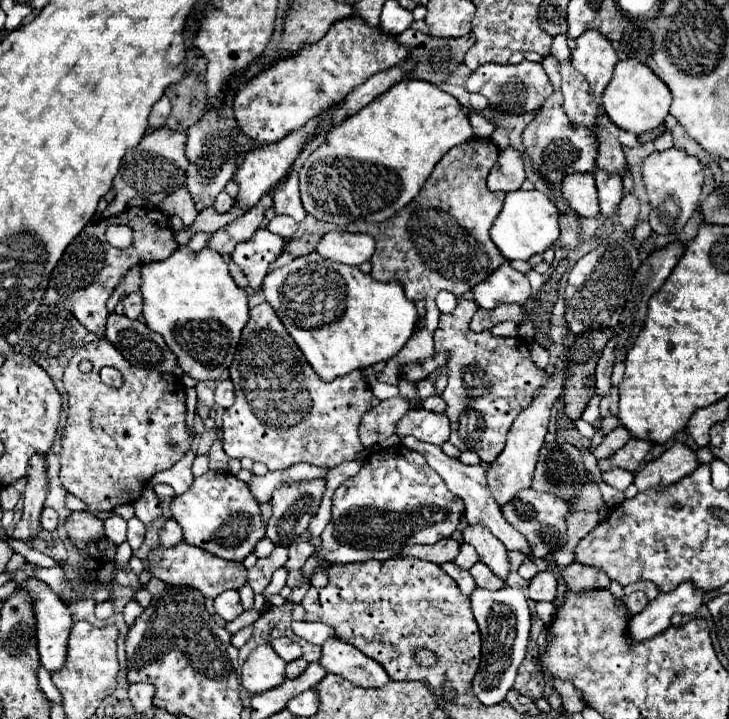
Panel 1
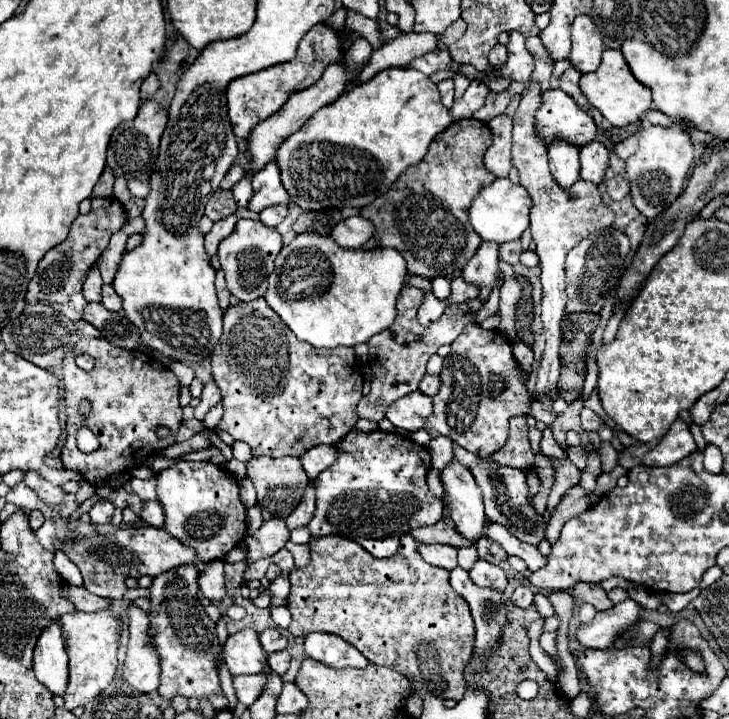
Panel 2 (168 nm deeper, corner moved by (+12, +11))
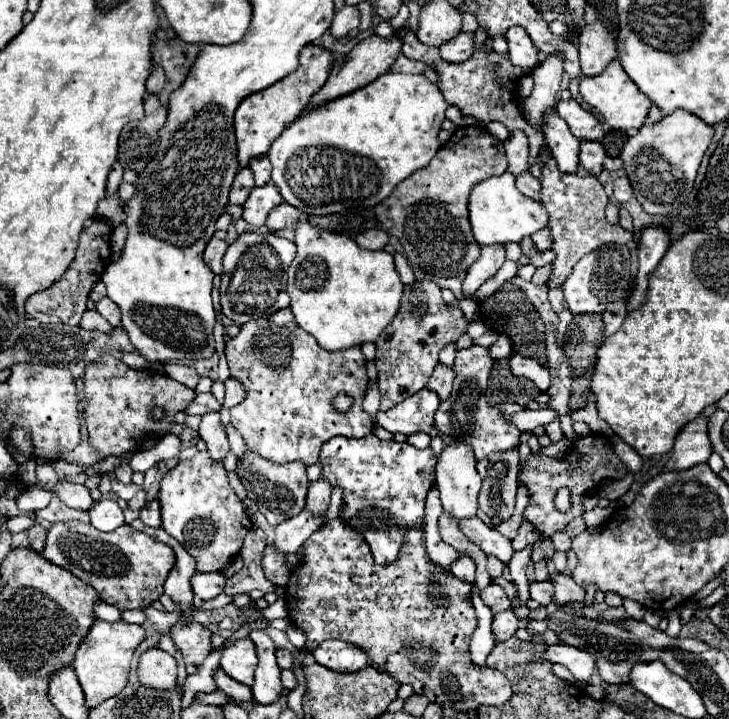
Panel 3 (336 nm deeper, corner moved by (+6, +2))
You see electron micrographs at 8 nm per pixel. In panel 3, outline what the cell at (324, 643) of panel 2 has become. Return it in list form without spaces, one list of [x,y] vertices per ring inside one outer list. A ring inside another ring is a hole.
[[[328,639],[320,643],[320,647],[312,651],[312,655],[320,665],[342,673],[354,673],[368,665],[366,653],[348,641]]]

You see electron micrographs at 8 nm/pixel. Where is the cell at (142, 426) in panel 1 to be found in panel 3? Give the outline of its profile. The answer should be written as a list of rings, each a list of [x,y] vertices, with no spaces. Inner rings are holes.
[[[102,355],[96,363],[86,369],[84,375],[86,393],[86,425],[90,433],[90,443],[100,455],[120,457],[126,451],[138,449],[152,433],[168,433],[174,415],[188,407],[196,393],[182,383],[170,379],[168,375],[156,373],[152,369],[136,371],[112,355]],[[162,407],[166,411],[164,421],[150,419],[150,411]]]

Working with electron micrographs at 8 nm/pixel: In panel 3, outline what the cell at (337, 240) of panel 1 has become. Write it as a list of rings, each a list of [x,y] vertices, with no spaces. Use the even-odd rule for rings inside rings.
[[[368,229],[356,237],[356,243],[364,249],[384,249],[388,243],[388,233],[384,229]]]

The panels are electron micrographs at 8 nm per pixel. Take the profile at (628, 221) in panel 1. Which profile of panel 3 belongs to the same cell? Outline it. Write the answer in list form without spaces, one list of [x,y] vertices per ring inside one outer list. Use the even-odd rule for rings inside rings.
[[[618,177],[614,181],[614,197],[618,203],[626,203],[632,197],[632,187],[630,187],[628,177]]]

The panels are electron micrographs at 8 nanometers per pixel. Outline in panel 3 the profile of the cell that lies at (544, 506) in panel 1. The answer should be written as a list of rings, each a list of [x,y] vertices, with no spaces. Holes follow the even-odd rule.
[[[516,447],[502,453],[490,453],[490,457],[478,461],[478,473],[482,477],[478,505],[488,517],[500,517],[506,521],[514,513],[518,465],[520,455]]]

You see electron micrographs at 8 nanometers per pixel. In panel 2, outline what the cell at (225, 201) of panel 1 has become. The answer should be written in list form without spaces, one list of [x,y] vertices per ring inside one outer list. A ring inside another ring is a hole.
[[[218,188],[218,190],[210,196],[204,214],[206,214],[210,220],[216,222],[216,220],[222,220],[222,218],[234,214],[236,208],[238,208],[238,206],[236,206],[236,202],[234,202],[234,198],[232,198],[232,192]]]

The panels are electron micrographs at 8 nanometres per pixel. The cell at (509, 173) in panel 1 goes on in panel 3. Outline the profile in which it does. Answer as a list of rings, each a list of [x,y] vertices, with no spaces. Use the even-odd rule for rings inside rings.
[[[512,131],[510,137],[504,141],[504,149],[506,149],[510,173],[520,175],[522,171],[528,169],[530,147],[528,147],[528,137],[524,135],[524,131]]]

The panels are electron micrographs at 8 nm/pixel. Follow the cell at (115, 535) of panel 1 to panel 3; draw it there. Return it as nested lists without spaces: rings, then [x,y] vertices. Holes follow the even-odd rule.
[[[102,499],[90,509],[90,523],[98,531],[114,531],[124,525],[124,513],[114,499]]]

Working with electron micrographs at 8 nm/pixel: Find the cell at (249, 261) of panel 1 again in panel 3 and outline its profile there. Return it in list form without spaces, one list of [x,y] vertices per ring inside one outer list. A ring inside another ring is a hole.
[[[242,233],[224,253],[224,271],[220,283],[222,313],[236,325],[244,325],[252,319],[270,317],[278,309],[290,305],[286,293],[286,269],[296,255],[296,245],[284,237],[272,233]]]

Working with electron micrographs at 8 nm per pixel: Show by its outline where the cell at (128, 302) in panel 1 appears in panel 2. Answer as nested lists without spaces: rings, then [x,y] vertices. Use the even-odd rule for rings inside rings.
[[[108,284],[108,286],[102,288],[102,304],[104,304],[108,310],[112,310],[112,312],[122,310],[122,298],[118,296],[118,292],[114,290],[112,284]]]

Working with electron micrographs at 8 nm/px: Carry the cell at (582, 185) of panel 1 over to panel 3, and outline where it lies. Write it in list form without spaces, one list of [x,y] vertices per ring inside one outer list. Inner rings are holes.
[[[556,109],[546,111],[544,117],[544,139],[546,145],[550,147],[558,169],[562,173],[578,173],[578,151],[580,151],[580,141],[570,133],[566,121],[562,121],[562,117],[556,113]]]

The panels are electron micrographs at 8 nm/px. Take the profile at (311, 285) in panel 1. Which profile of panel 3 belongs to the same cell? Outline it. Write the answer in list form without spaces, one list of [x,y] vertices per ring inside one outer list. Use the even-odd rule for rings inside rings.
[[[302,219],[294,231],[298,253],[288,269],[288,293],[292,297],[290,309],[296,323],[312,337],[316,337],[316,341],[328,351],[350,349],[366,341],[376,341],[382,329],[386,329],[386,325],[390,325],[390,321],[398,313],[400,297],[404,291],[392,255],[386,251],[366,251],[358,247],[354,239],[316,227],[308,219]]]

